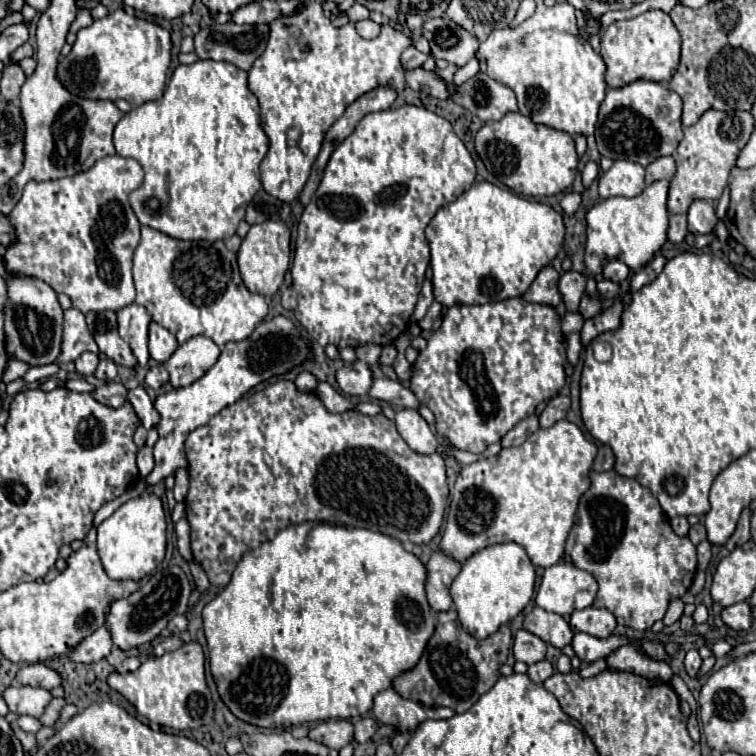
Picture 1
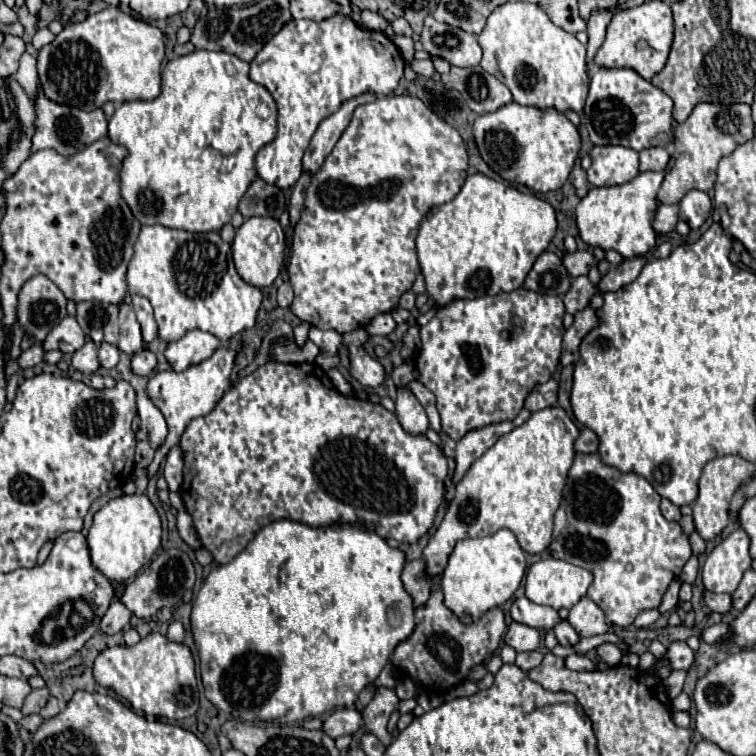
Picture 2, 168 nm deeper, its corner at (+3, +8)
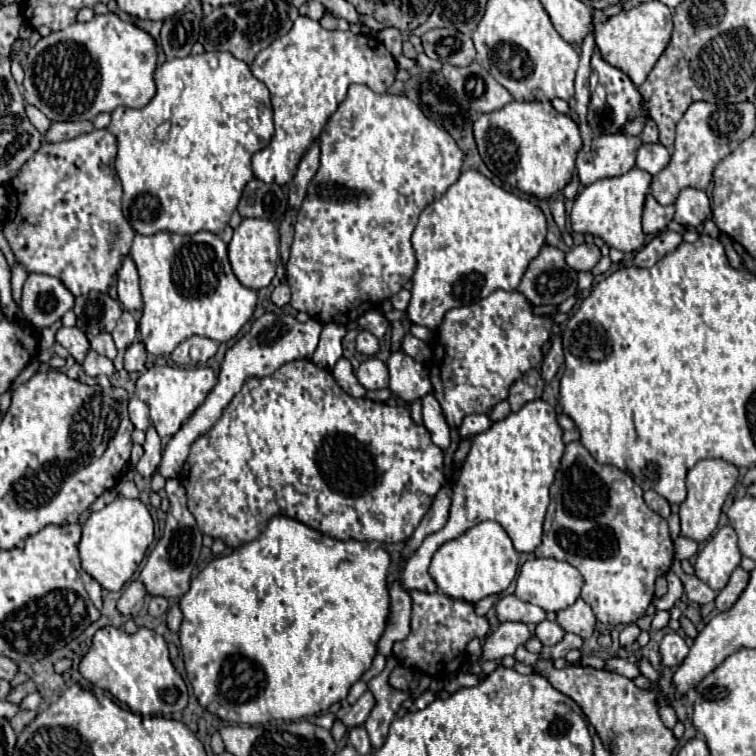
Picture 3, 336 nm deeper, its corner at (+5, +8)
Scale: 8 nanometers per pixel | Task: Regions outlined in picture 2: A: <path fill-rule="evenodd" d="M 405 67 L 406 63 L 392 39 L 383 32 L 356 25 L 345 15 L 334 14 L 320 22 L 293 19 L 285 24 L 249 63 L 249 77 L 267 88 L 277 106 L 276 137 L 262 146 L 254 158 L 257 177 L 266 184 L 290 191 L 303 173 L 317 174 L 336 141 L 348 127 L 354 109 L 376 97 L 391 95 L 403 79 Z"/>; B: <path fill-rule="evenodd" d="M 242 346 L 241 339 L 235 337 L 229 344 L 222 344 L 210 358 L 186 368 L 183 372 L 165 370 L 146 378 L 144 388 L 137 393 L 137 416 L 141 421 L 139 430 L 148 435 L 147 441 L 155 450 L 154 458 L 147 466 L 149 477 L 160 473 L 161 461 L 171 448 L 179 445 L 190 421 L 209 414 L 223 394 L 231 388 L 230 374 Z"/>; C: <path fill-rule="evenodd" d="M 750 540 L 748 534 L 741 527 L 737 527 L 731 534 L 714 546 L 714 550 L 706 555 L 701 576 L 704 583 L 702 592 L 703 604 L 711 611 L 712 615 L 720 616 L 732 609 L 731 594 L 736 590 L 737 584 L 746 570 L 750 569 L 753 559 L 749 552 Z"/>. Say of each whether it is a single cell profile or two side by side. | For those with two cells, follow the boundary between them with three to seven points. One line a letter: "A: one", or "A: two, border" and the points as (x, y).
A: two, border (377, 96), (374, 93), (365, 92), (351, 97), (317, 126), (301, 157), (303, 172)
B: two, border (143, 388), (144, 393), (165, 419), (166, 436), (155, 450)
C: two, border (704, 589), (707, 588), (710, 591), (724, 592), (730, 595)

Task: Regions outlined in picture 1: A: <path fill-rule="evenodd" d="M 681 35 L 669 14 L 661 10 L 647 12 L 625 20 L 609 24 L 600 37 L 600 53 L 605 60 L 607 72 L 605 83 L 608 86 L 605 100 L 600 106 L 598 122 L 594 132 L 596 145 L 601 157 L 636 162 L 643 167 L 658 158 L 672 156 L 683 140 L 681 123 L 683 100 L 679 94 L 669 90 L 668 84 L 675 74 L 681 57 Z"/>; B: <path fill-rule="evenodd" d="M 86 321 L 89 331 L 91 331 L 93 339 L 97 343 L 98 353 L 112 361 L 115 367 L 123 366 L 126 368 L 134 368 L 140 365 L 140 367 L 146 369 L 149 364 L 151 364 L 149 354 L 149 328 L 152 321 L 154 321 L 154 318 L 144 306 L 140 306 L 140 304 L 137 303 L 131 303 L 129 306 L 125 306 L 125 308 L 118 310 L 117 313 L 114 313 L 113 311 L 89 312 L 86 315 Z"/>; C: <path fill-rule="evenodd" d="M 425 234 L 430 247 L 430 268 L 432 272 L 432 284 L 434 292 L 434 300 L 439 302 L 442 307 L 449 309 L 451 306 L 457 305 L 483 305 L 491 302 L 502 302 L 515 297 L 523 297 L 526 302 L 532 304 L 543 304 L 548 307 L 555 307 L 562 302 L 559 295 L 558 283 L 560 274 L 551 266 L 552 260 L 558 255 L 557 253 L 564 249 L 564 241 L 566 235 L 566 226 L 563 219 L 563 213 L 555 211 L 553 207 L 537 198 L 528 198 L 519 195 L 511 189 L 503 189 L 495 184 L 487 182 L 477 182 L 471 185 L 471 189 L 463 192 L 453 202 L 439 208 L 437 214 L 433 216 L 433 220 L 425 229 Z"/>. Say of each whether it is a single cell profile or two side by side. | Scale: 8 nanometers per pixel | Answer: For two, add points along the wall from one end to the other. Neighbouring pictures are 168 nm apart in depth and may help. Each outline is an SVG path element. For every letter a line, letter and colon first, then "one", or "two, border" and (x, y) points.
A: two, border (665, 85), (660, 81), (636, 79), (621, 87), (608, 88)
B: two, border (116, 313), (117, 333), (130, 348), (138, 364)
C: two, border (550, 265), (546, 265), (535, 276), (522, 294), (523, 296)

